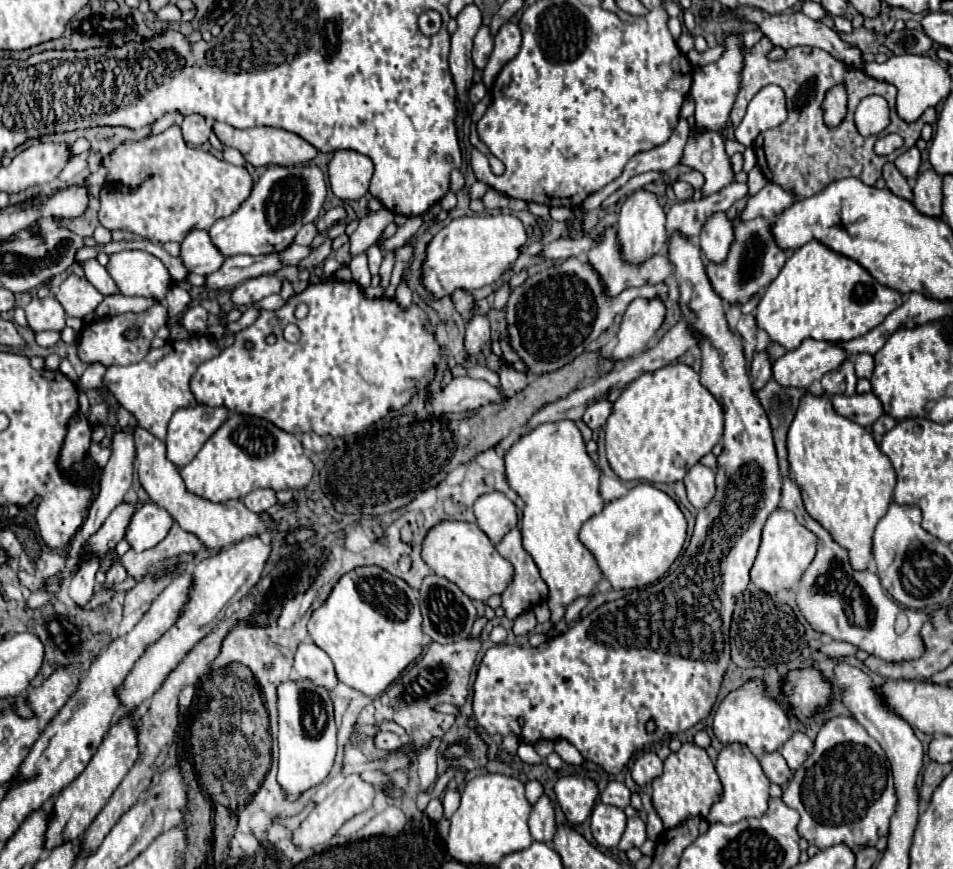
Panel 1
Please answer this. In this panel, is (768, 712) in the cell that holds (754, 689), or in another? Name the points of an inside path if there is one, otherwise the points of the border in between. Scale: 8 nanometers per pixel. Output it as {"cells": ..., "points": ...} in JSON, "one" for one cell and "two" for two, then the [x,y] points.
{"cells":"one","points":[[759,701]]}

